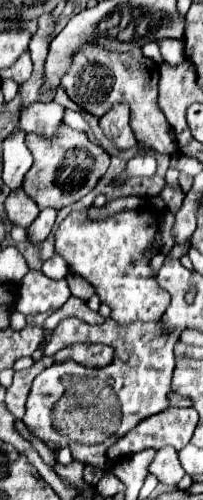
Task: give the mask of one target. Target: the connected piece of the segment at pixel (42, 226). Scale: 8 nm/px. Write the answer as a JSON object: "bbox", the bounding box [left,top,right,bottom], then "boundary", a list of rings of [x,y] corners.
{"bbox":[29,209,57,243],"boundary":[[[41,209],[41,213],[37,215],[37,219],[31,223],[29,227],[29,241],[31,243],[41,243],[47,239],[47,235],[51,233],[51,227],[55,223],[55,217],[57,217],[57,209]]]}

